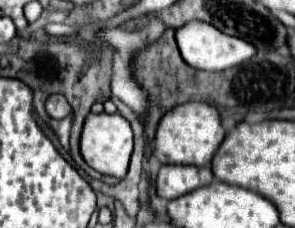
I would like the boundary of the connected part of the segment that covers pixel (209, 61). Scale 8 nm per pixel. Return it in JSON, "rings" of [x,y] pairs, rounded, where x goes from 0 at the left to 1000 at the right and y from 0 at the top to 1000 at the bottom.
{"rings":[[[644,88],[624,114],[597,123],[597,193],[603,193],[610,237],[631,263],[631,281],[644,281],[651,298],[671,298],[671,307],[698,307],[698,316],[746,316],[746,307],[786,298],[800,281],[820,281],[827,263],[847,263],[868,237],[854,193],[841,193],[834,175],[773,158],[773,149],[746,140],[739,123],[725,123],[719,105],[698,105],[678,88]]]}

